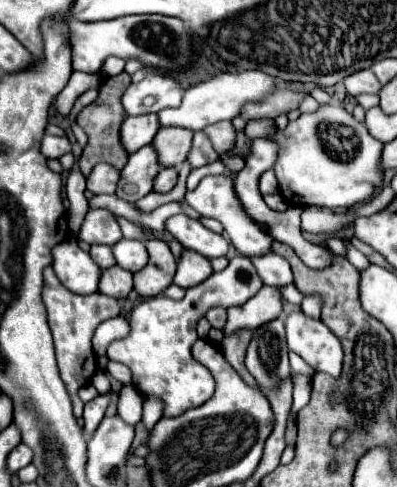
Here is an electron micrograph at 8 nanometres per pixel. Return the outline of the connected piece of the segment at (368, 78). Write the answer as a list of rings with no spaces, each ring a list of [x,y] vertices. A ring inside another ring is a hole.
[[[363,69],[363,71],[357,71],[349,77],[343,79],[343,85],[345,89],[351,93],[351,95],[359,95],[359,93],[379,93],[381,89],[381,83],[377,81],[377,77],[373,75],[371,69]]]

